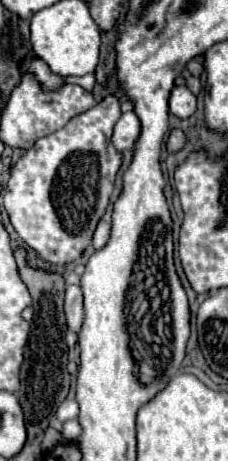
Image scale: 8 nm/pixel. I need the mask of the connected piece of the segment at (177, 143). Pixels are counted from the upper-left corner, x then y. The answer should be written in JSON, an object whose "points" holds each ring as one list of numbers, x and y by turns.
{"points":[[172,129,170,137,168,137,168,143,166,143,166,149,168,149,168,153,176,153,184,147,184,143,186,143,184,133,180,129]]}

